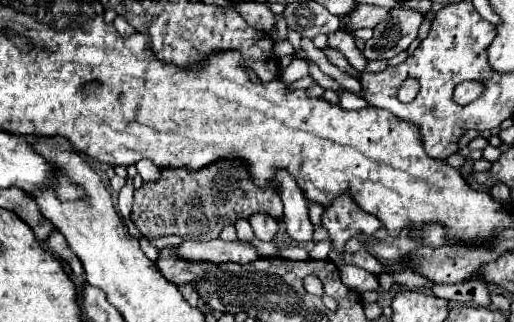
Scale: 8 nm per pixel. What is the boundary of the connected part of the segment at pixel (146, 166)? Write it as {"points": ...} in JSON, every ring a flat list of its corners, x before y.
{"points":[[142,159,142,161,138,161,136,167,138,167,138,173,142,175,144,181,158,181,158,177,160,177,160,169,158,169,150,159]]}

